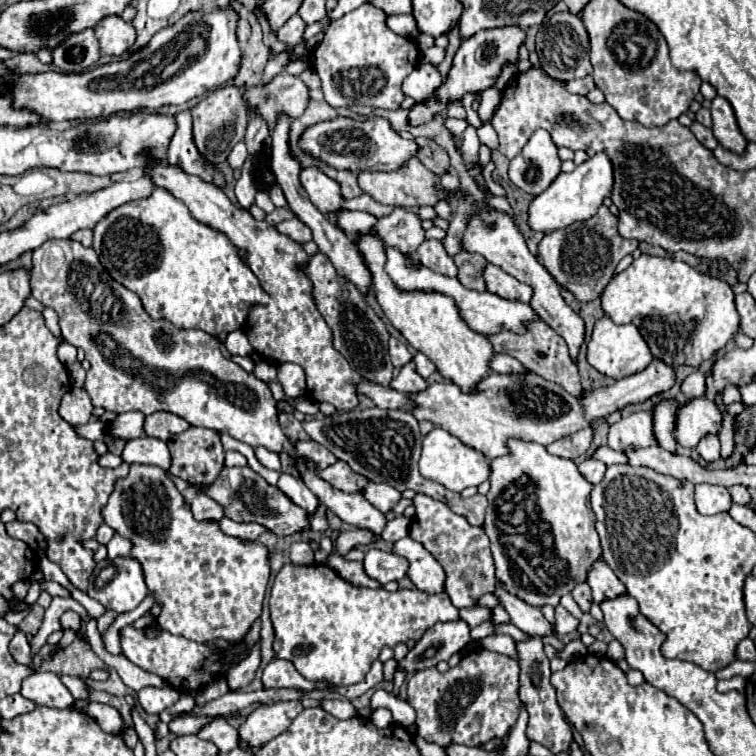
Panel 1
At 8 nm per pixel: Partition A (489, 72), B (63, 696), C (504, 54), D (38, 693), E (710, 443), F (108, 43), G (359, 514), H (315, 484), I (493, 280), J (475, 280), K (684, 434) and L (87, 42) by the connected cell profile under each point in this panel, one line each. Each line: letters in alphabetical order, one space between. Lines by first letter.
A C
B D
E
F
G H
I
J
K
L

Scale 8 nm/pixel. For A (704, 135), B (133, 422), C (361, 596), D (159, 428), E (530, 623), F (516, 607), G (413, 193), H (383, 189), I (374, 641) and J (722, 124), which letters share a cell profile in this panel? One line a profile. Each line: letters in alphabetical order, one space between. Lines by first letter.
A
B
C I
D
E F
G H
J

